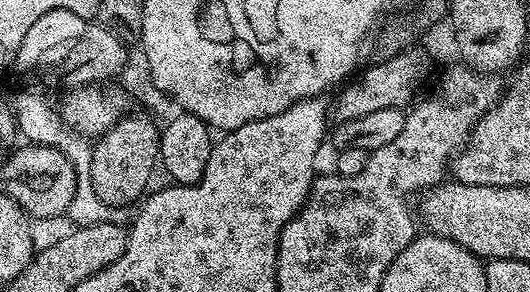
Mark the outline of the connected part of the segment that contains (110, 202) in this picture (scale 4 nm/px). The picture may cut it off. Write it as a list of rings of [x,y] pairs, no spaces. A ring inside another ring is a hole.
[[[130,112],[119,119],[107,133],[100,135],[92,143],[92,148],[89,179],[95,188],[95,196],[99,196],[107,208],[129,206],[150,189],[149,181],[152,180],[153,173],[159,170],[161,130],[147,115]]]

